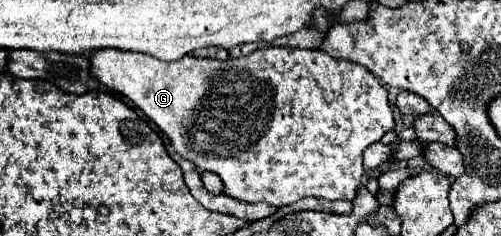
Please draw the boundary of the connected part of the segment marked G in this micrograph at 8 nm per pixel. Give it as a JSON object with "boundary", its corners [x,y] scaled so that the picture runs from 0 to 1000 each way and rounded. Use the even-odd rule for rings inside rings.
{"boundary":[[[533,195],[533,203],[517,203],[517,212],[501,220],[497,237],[457,246],[449,263],[417,254],[417,246],[389,246],[389,237],[365,237],[361,254],[349,254],[349,263],[321,263],[297,229],[234,220],[234,212],[186,220],[178,246],[182,246],[186,322],[202,356],[210,356],[214,373],[257,415],[277,466],[285,466],[317,534],[321,559],[333,568],[333,585],[341,593],[353,653],[381,678],[405,729],[433,737],[445,763],[445,788],[449,788],[445,814],[481,856],[533,856],[533,864],[545,864],[557,881],[557,873],[585,864],[613,831],[629,831],[629,839],[645,839],[645,847],[705,847],[705,831],[713,831],[713,797],[717,797],[721,746],[729,729],[725,720],[725,636],[733,619],[756,602],[764,585],[764,568],[784,551],[784,534],[788,534],[784,475],[772,432],[772,373],[733,288],[721,288],[709,263],[669,254],[657,229],[649,229],[645,212]]]}

